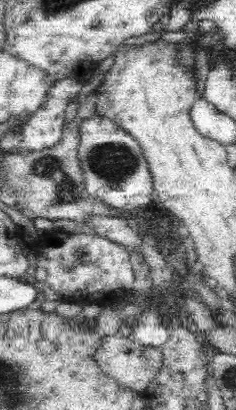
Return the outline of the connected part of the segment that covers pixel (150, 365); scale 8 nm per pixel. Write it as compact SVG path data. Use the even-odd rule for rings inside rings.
M117 333L101 337L100 342L94 347L91 357L108 376L111 376L124 388L142 394L160 368L162 351L161 347L145 347L142 344L139 345L131 337L124 337Z

